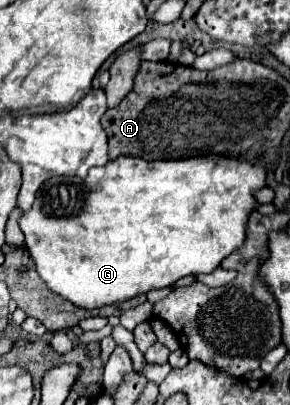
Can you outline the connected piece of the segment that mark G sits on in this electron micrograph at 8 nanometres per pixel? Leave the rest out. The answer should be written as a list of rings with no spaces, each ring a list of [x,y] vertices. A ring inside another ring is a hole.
[[[120,156],[112,162],[108,162],[106,166],[100,166],[100,168],[94,168],[88,172],[86,178],[66,178],[66,194],[60,196],[58,190],[60,190],[60,184],[58,180],[48,180],[44,184],[44,190],[38,190],[36,192],[36,200],[32,204],[32,208],[28,212],[22,212],[18,224],[26,236],[26,250],[30,252],[30,258],[34,260],[36,264],[36,272],[40,274],[40,278],[46,282],[46,286],[54,292],[54,294],[60,294],[62,298],[66,298],[68,302],[72,302],[74,306],[78,308],[100,308],[100,306],[106,306],[106,304],[114,304],[114,302],[122,302],[122,300],[128,300],[128,298],[134,298],[136,294],[146,294],[154,288],[166,288],[170,284],[174,284],[176,280],[180,280],[182,276],[188,276],[188,274],[208,274],[212,272],[214,268],[220,266],[222,258],[226,258],[226,254],[230,254],[234,248],[238,248],[242,244],[242,222],[246,222],[246,210],[252,210],[256,208],[256,200],[252,196],[252,190],[258,190],[264,186],[264,180],[266,180],[266,170],[264,166],[260,166],[260,162],[250,162],[248,158],[242,158],[242,160],[232,160],[232,158],[186,158],[186,160],[156,160],[156,162],[148,162],[148,160],[142,160],[142,158],[126,158],[126,156]],[[46,200],[52,200],[52,202],[62,202],[62,204],[56,204],[56,210],[44,210],[44,204]]]

